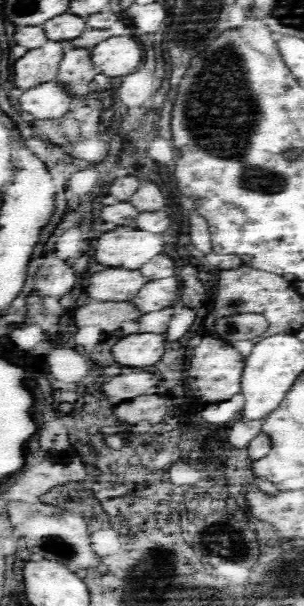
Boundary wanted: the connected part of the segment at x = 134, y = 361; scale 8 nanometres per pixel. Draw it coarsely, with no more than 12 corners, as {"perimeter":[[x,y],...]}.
{"perimeter":[[133,333],[113,345],[127,367],[149,367],[163,355],[157,333]]}

